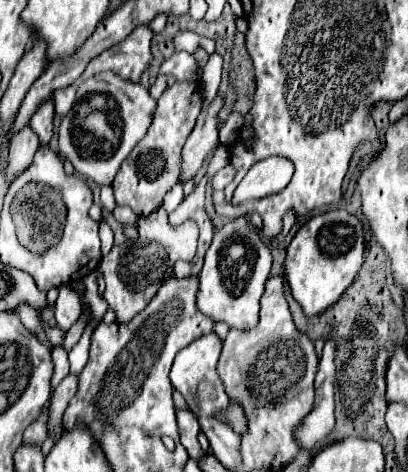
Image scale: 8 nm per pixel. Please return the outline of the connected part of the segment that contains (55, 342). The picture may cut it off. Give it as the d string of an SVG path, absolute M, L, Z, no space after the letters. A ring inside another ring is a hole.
M41 321L41 327L43 327L43 331L45 331L45 335L47 335L47 339L49 339L49 343L51 343L53 347L63 347L63 337L65 337L65 333L63 333L61 329L51 329L51 327L47 327L43 321Z

